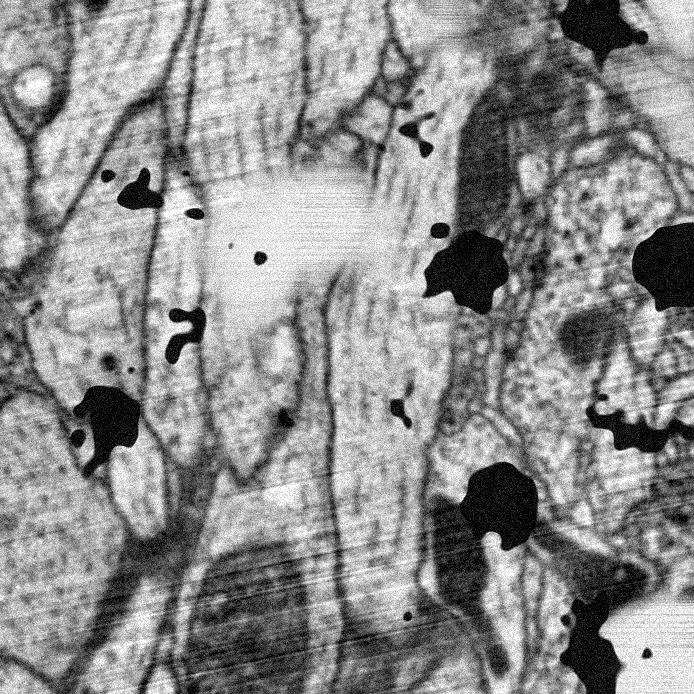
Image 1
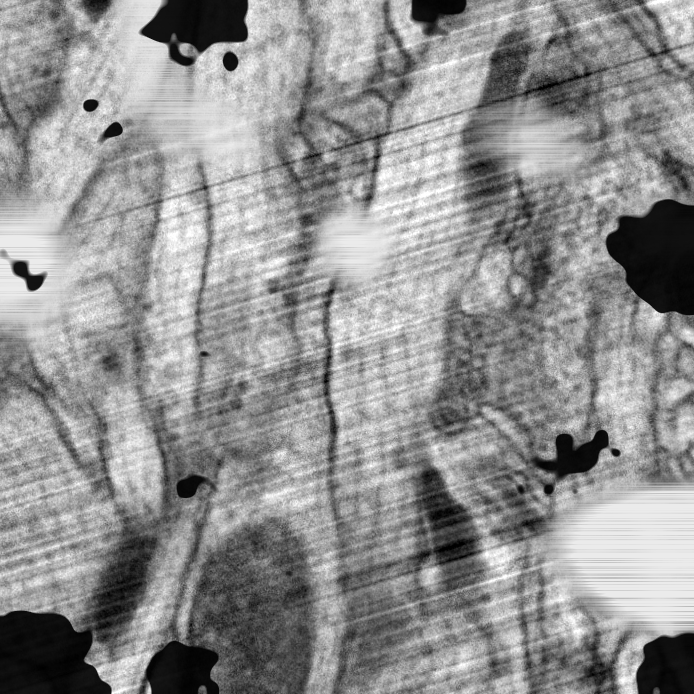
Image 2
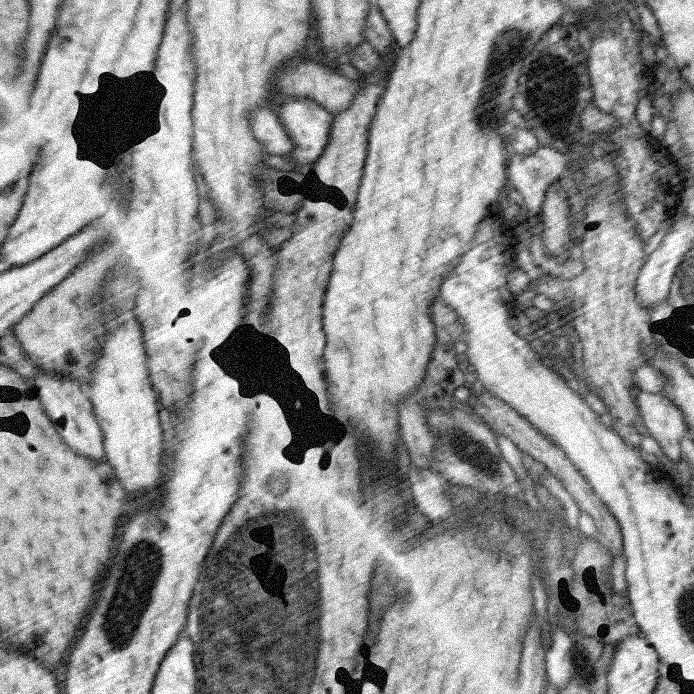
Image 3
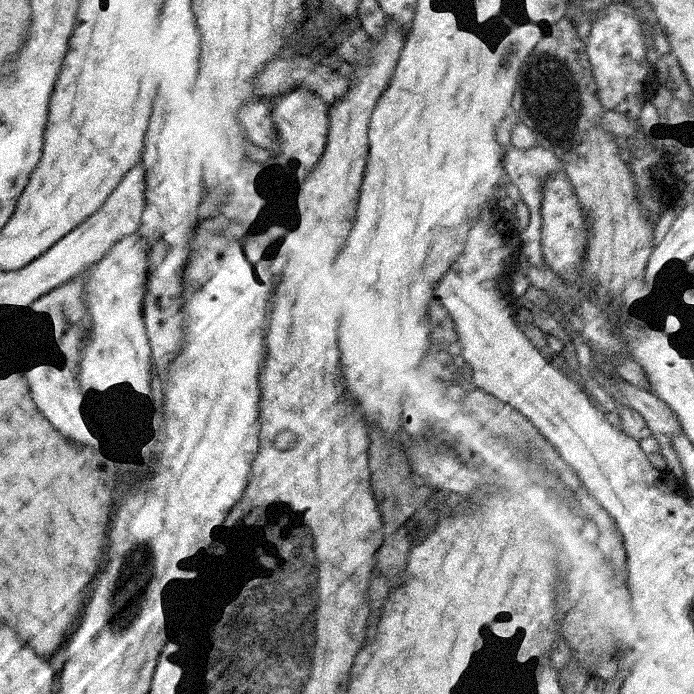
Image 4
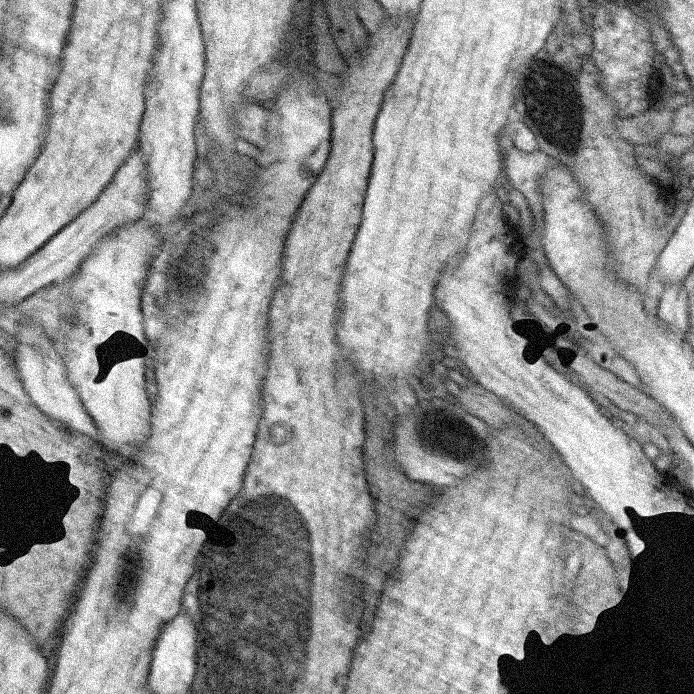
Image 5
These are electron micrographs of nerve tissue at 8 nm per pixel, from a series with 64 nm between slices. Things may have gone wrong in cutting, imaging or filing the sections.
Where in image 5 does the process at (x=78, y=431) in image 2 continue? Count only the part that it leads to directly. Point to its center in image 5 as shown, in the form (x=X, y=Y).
(x=42, y=372)

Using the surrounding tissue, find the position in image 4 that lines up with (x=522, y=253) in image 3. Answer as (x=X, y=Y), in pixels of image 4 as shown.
(x=524, y=255)

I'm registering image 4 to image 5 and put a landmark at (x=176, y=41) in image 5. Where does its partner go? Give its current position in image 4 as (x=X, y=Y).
(x=169, y=38)

